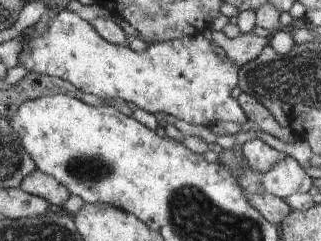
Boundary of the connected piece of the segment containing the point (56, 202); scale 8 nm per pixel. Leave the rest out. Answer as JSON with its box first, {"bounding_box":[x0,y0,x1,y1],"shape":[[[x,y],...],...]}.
{"bounding_box":[20,168,71,208],"shape":[[[38,168],[22,181],[20,188],[31,195],[46,199],[52,208],[63,208],[71,195],[54,177],[42,173]]]}

